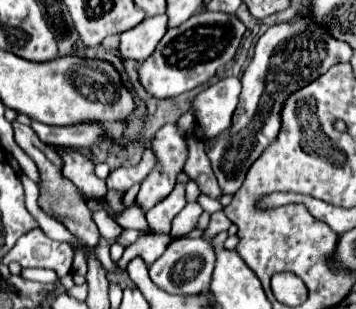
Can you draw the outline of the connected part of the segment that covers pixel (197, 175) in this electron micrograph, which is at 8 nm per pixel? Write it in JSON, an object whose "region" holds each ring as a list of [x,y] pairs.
{"region":[[[192,134],[186,136],[186,142],[188,142],[188,160],[184,164],[184,172],[198,184],[200,192],[208,194],[210,198],[220,198],[220,188],[210,168],[204,142],[196,140]]]}

